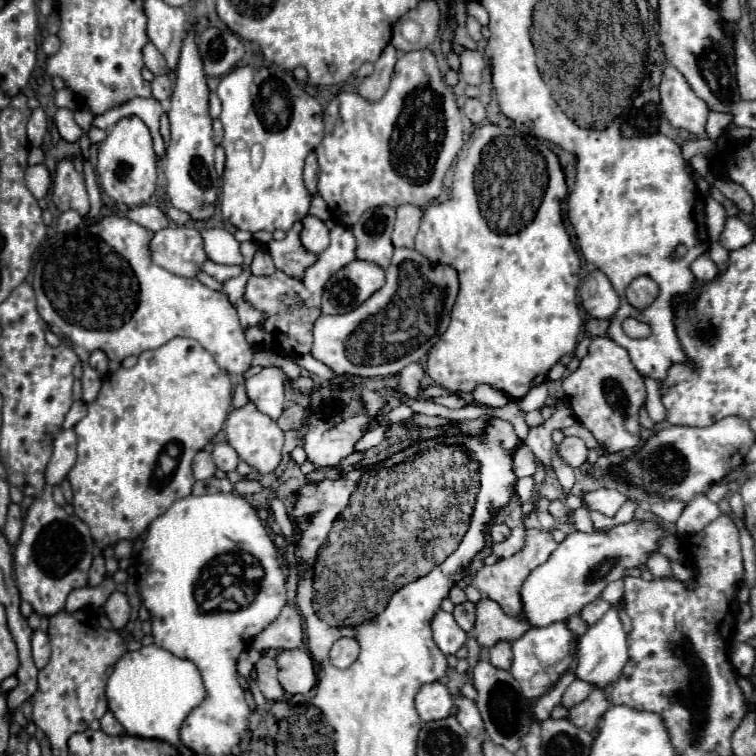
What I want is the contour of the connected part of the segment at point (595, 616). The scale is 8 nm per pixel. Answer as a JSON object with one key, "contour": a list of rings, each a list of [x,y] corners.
{"contour":[[[595,599],[593,603],[589,603],[589,605],[583,607],[581,619],[583,619],[587,625],[593,625],[593,623],[597,623],[597,621],[601,619],[601,615],[605,615],[605,611],[607,611],[609,607],[611,607],[609,603],[605,603],[605,601],[601,601],[601,599]]]}

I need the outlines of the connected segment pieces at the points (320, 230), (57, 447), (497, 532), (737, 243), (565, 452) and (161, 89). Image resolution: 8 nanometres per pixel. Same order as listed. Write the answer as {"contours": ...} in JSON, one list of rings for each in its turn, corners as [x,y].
{"contours":[[[[307,215],[303,219],[303,231],[301,231],[301,243],[311,253],[321,253],[329,245],[329,229],[325,223],[317,217]]],[[[73,429],[61,431],[55,441],[53,441],[53,453],[51,459],[45,467],[45,479],[49,485],[59,485],[65,475],[69,473],[69,469],[73,467],[77,453],[75,453],[75,445],[77,445],[77,437]]],[[[489,523],[489,535],[493,541],[503,541],[507,535],[509,535],[509,527],[505,523]]],[[[727,217],[725,229],[723,229],[723,233],[721,233],[719,243],[721,243],[727,251],[733,251],[733,249],[745,247],[745,245],[751,243],[751,241],[753,241],[751,229],[749,229],[739,217]]],[[[565,437],[559,453],[569,461],[571,467],[581,467],[587,461],[587,445],[581,437]]],[[[157,75],[157,77],[151,81],[151,89],[153,89],[153,97],[155,97],[157,101],[163,101],[163,99],[167,99],[167,97],[171,95],[173,83],[169,81],[167,75]]]]}

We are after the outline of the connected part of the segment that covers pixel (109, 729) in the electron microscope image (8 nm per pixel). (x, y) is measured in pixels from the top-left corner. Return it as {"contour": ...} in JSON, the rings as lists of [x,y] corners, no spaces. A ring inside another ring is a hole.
{"contour":[[[107,711],[103,717],[101,717],[101,729],[109,735],[121,735],[125,733],[125,729],[119,725],[119,721],[113,717],[111,711]]]}

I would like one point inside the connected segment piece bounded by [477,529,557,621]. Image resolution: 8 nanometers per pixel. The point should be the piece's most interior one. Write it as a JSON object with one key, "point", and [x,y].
{"point":[501,582]}

